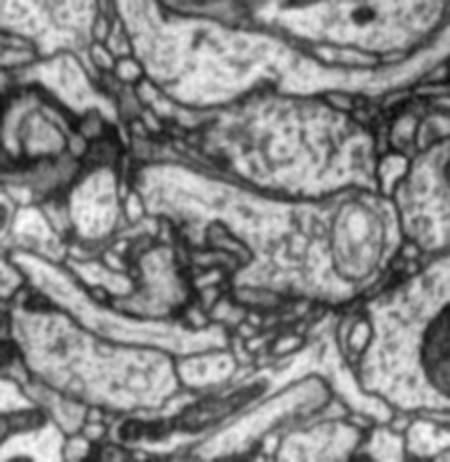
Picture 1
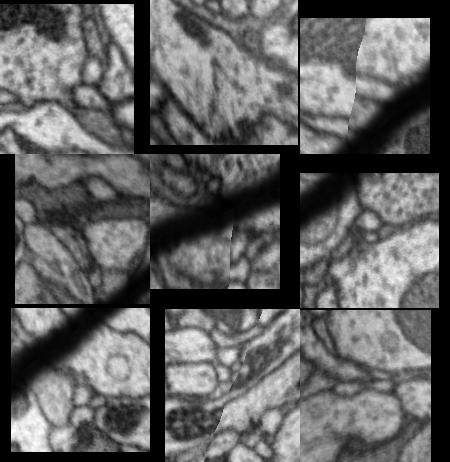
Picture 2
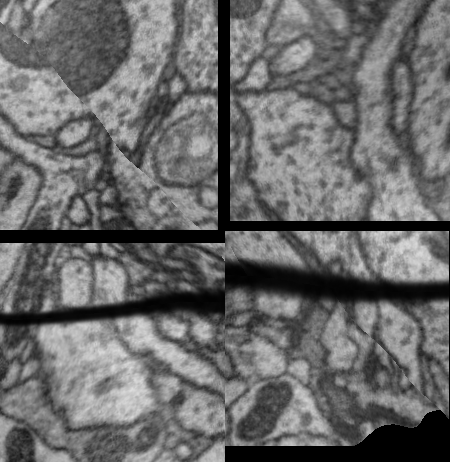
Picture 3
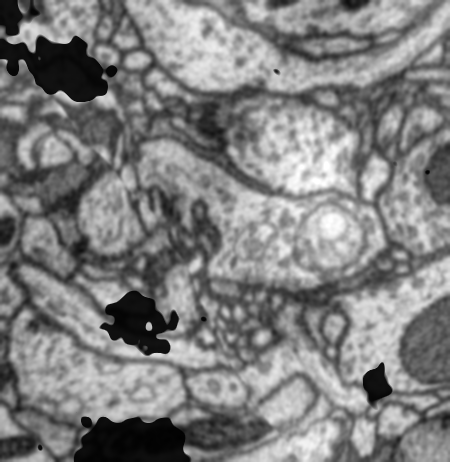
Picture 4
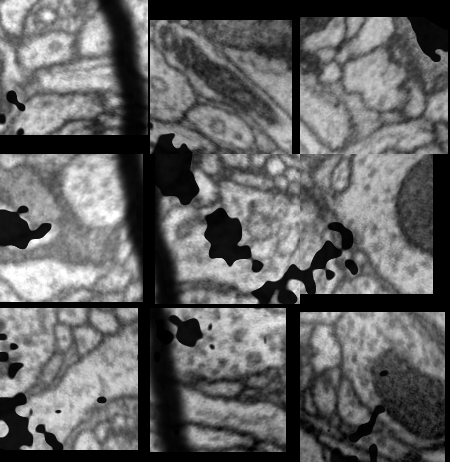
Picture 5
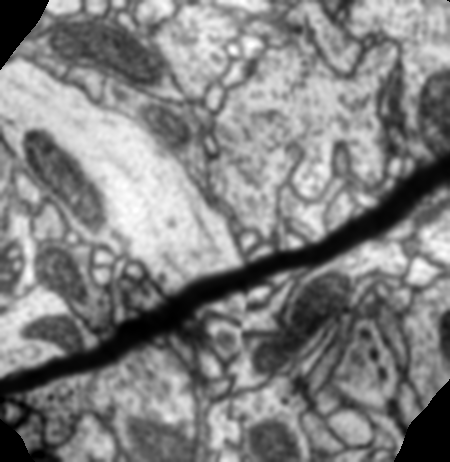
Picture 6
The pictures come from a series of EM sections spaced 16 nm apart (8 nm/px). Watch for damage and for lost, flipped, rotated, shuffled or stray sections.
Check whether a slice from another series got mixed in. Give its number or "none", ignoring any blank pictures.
6

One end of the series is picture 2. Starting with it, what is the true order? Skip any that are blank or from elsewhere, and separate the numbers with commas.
2, 3, 1, 4, 5

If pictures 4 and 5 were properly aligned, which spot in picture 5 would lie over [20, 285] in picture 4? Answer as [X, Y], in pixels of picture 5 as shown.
[60, 66]

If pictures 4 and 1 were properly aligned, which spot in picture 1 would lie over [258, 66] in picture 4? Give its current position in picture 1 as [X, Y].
[267, 69]

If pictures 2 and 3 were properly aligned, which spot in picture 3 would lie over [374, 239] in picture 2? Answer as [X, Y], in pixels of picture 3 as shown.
[160, 87]

